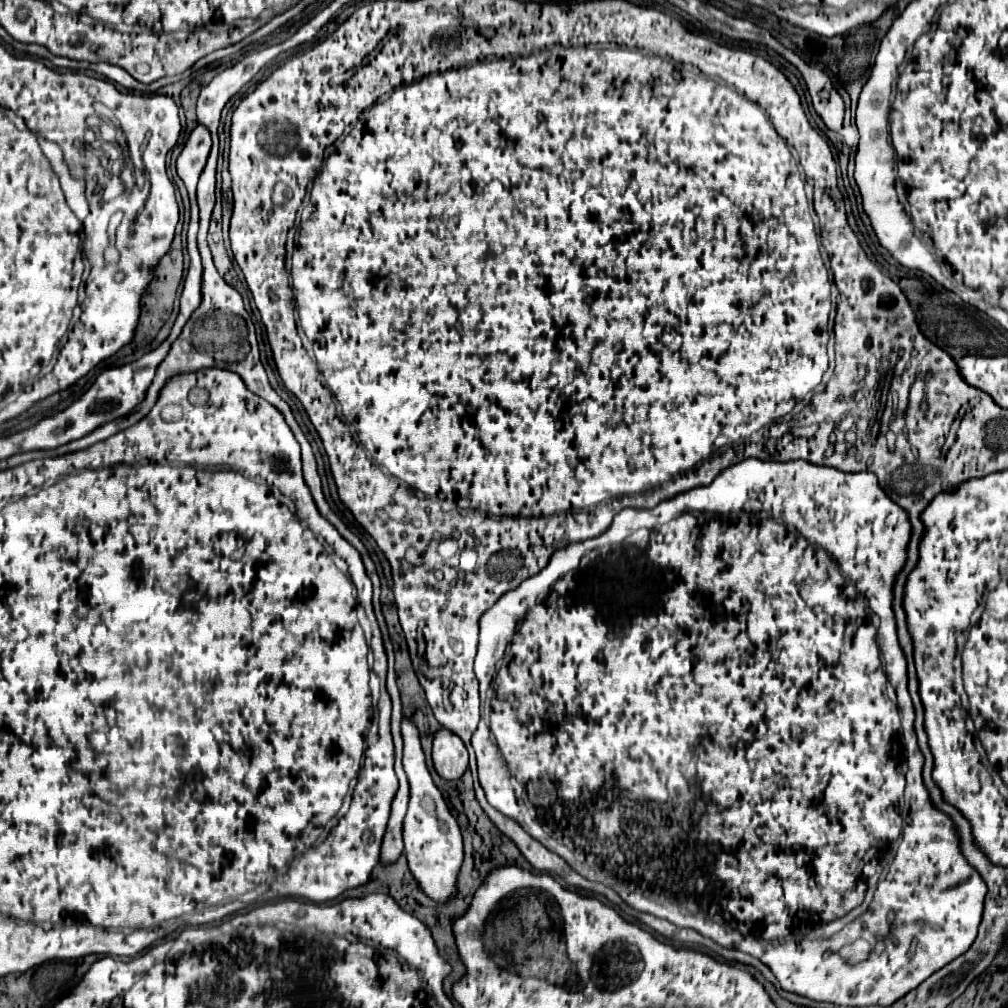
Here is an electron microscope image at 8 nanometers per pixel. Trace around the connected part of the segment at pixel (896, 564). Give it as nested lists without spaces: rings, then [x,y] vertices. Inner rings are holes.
[[[748,458],[748,460],[742,460],[742,462],[738,462],[738,464],[734,464],[734,466],[730,466],[730,468],[726,468],[726,470],[724,470],[724,472],[720,472],[720,474],[718,474],[718,476],[716,476],[716,478],[714,478],[714,482],[712,482],[712,483],[711,483],[711,484],[710,484],[710,485],[708,485],[708,486],[698,486],[698,488],[692,488],[692,490],[688,490],[688,492],[684,492],[684,493],[683,493],[683,494],[678,494],[678,496],[674,496],[674,498],[670,498],[670,500],[664,500],[664,502],[660,502],[660,504],[658,504],[658,506],[656,506],[656,508],[650,508],[650,510],[636,510],[636,508],[624,508],[624,510],[622,510],[622,512],[618,512],[618,514],[616,514],[616,516],[614,516],[614,522],[612,522],[612,526],[610,526],[610,528],[608,528],[608,530],[606,530],[606,532],[604,532],[604,534],[600,534],[600,536],[598,536],[598,537],[596,537],[596,538],[594,538],[594,539],[598,539],[598,540],[599,540],[599,542],[592,542],[592,540],[590,540],[590,542],[588,542],[588,540],[584,540],[584,542],[576,542],[576,544],[568,544],[568,548],[562,548],[562,550],[558,550],[558,552],[554,552],[554,554],[552,554],[552,558],[550,558],[550,562],[548,562],[548,566],[546,566],[546,568],[544,568],[544,570],[542,570],[542,572],[540,572],[540,574],[536,574],[536,576],[532,576],[532,578],[528,578],[528,582],[522,582],[522,584],[520,584],[520,586],[518,586],[518,588],[516,588],[516,590],[510,590],[510,592],[506,592],[506,594],[504,594],[504,596],[502,596],[502,598],[500,598],[500,600],[498,600],[498,602],[496,602],[496,604],[494,604],[494,606],[492,606],[492,608],[490,608],[490,610],[488,610],[488,612],[486,612],[486,614],[484,614],[484,616],[482,616],[482,618],[480,618],[480,621],[479,621],[479,641],[478,641],[478,646],[477,646],[477,653],[476,653],[476,656],[475,656],[475,660],[474,660],[474,672],[475,672],[475,675],[476,675],[476,678],[477,678],[477,680],[478,680],[478,683],[479,683],[479,694],[480,694],[480,699],[481,699],[481,701],[482,701],[482,702],[484,702],[484,708],[488,708],[488,722],[487,722],[487,720],[486,720],[486,719],[484,719],[484,718],[482,718],[482,719],[481,719],[481,720],[480,720],[480,722],[479,722],[479,724],[478,724],[478,726],[477,726],[477,728],[476,728],[476,730],[475,730],[475,732],[474,732],[474,734],[473,734],[473,736],[472,736],[472,746],[474,746],[474,750],[476,750],[476,760],[478,760],[478,778],[480,778],[480,784],[482,784],[482,788],[484,788],[484,792],[486,792],[486,800],[488,800],[488,802],[490,802],[490,806],[494,806],[494,808],[496,808],[496,810],[500,810],[500,812],[502,812],[502,814],[504,814],[504,816],[510,816],[510,818],[516,818],[516,820],[518,820],[518,822],[520,822],[520,824],[522,824],[522,826],[524,826],[524,830],[528,830],[528,834],[532,834],[532,838],[536,838],[536,840],[538,840],[538,842],[542,842],[542,844],[544,844],[544,846],[546,846],[546,848],[548,848],[548,850],[552,850],[552,852],[556,852],[556,854],[558,854],[558,856],[562,856],[562,858],[564,858],[564,860],[566,860],[566,862],[568,862],[568,864],[570,864],[570,866],[572,866],[572,868],[574,868],[574,870],[576,870],[576,872],[578,872],[578,874],[582,874],[582,876],[584,876],[584,878],[588,878],[588,880],[598,880],[598,882],[602,882],[602,884],[606,884],[606,886],[610,886],[610,888],[614,888],[614,890],[616,890],[616,892],[618,892],[618,894],[620,894],[620,896],[622,896],[622,900],[624,900],[624,902],[626,902],[626,904],[630,904],[630,906],[632,906],[632,908],[634,908],[634,910],[638,910],[638,912],[646,912],[646,914],[652,914],[652,916],[658,916],[658,918],[664,918],[664,920],[668,920],[668,922],[672,922],[672,924],[676,924],[676,926],[680,926],[680,928],[694,928],[694,930],[696,930],[696,932],[700,932],[700,934],[704,934],[704,936],[708,936],[708,938],[712,938],[712,940],[714,940],[714,942],[718,942],[718,944],[720,944],[720,946],[724,946],[724,948],[736,948],[736,950],[742,950],[742,952],[746,952],[746,954],[752,954],[752,956],[754,956],[754,958],[758,958],[758,960],[762,960],[762,962],[764,962],[764,964],[766,964],[766,966],[770,966],[770,970],[774,970],[774,976],[776,976],[776,978],[778,978],[778,982],[780,982],[780,986],[782,986],[782,988],[784,988],[784,990],[788,990],[788,992],[794,992],[794,994],[800,994],[800,996],[806,996],[806,998],[810,998],[810,1000],[816,1000],[816,1002],[832,1002],[832,1004],[838,1004],[838,1006],[872,1006],[872,1004],[880,1004],[880,1006],[888,1006],[888,1004],[894,1004],[894,1002],[898,1002],[898,998],[902,998],[902,996],[906,996],[906,994],[908,994],[908,990],[914,990],[914,988],[918,988],[918,986],[920,986],[920,984],[922,984],[922,982],[924,982],[924,980],[926,980],[926,978],[928,978],[928,976],[932,976],[932,974],[934,974],[934,972],[938,972],[938,970],[940,970],[940,968],[944,968],[944,966],[946,966],[946,964],[950,964],[950,962],[952,962],[952,960],[954,960],[954,958],[958,958],[958,956],[962,956],[962,954],[964,954],[964,952],[968,952],[968,948],[970,948],[970,946],[972,946],[972,942],[974,942],[974,938],[976,938],[976,932],[978,932],[978,924],[980,924],[980,918],[982,918],[982,908],[984,908],[984,896],[986,896],[986,890],[988,890],[988,888],[986,888],[986,882],[984,882],[984,880],[982,880],[982,878],[980,878],[980,874],[976,874],[976,868],[974,868],[974,866],[968,866],[968,860],[966,860],[966,858],[964,858],[964,856],[962,856],[962,852],[960,852],[960,836],[958,836],[958,830],[956,830],[956,826],[954,826],[954,822],[952,822],[952,818],[950,818],[950,816],[948,816],[948,814],[944,814],[944,812],[942,812],[942,810],[938,810],[938,808],[936,808],[936,806],[934,806],[934,804],[932,804],[932,800],[930,800],[930,792],[928,792],[928,790],[926,790],[926,786],[924,786],[924,782],[922,782],[922,766],[924,766],[924,756],[922,756],[922,754],[920,754],[920,750],[918,750],[918,742],[916,742],[916,734],[915,734],[915,731],[914,731],[914,706],[912,706],[912,700],[910,700],[910,694],[908,694],[908,670],[906,670],[906,660],[904,660],[904,650],[902,650],[902,646],[900,646],[900,642],[898,642],[898,634],[896,634],[896,622],[894,622],[894,620],[896,620],[896,618],[894,618],[894,610],[892,610],[892,602],[894,602],[894,594],[892,594],[892,590],[894,590],[894,582],[896,582],[896,576],[898,576],[898,572],[900,572],[900,570],[902,570],[902,566],[904,566],[904,564],[906,564],[906,560],[908,560],[908,542],[910,542],[910,536],[912,536],[912,524],[910,524],[910,516],[908,516],[908,512],[906,512],[906,510],[904,510],[904,508],[900,508],[900,506],[898,506],[898,504],[896,504],[896,502],[892,502],[892,500],[890,500],[890,498],[888,498],[888,494],[886,494],[886,492],[884,492],[884,490],[882,490],[882,488],[880,488],[880,484],[878,484],[878,478],[876,478],[876,474],[870,474],[870,472],[854,472],[854,474],[852,474],[852,472],[840,472],[840,470],[836,470],[836,468],[828,468],[828,466],[818,466],[818,464],[812,464],[812,462],[806,462],[806,460],[794,460],[794,462],[762,462],[762,460],[756,460],[756,458]],[[592,558],[600,558],[600,566],[592,566]],[[600,574],[614,574],[614,582],[600,582]],[[866,600],[868,600],[868,604],[870,604],[870,608],[872,608],[872,610],[876,610],[876,614],[880,614],[880,628],[876,628],[876,624],[874,624],[874,622],[872,622],[872,618],[870,618],[870,610],[868,610],[868,606],[866,606]],[[888,683],[889,683],[889,684],[891,684],[891,685],[892,685],[892,686],[894,686],[894,690],[895,690],[895,692],[896,692],[896,698],[897,698],[897,706],[896,706],[896,704],[894,704],[894,702],[892,702],[892,700],[890,700],[890,698],[888,698],[888,694],[886,694],[886,686],[888,686]],[[900,830],[902,830],[902,842],[900,842],[900,845],[899,845],[899,846],[896,846],[896,840],[898,840],[898,836],[900,836]],[[888,864],[890,864],[890,865],[889,865],[889,867],[888,867],[888,874],[886,874],[886,876],[884,876],[884,880],[882,880],[882,882],[880,882],[880,884],[878,884],[878,888],[876,888],[876,894],[874,894],[874,896],[876,896],[876,898],[874,898],[874,900],[872,900],[872,904],[870,904],[870,908],[868,908],[868,912],[866,912],[866,914],[864,914],[864,916],[862,916],[862,918],[861,918],[861,920],[862,920],[862,921],[863,921],[863,922],[864,922],[864,923],[865,923],[865,926],[866,926],[866,932],[865,932],[865,934],[866,934],[866,935],[865,935],[865,936],[863,936],[863,938],[865,938],[865,939],[866,939],[866,940],[868,940],[868,942],[870,942],[870,944],[872,944],[872,946],[873,946],[873,945],[874,945],[874,943],[875,943],[875,942],[876,942],[876,941],[878,941],[878,940],[883,940],[883,941],[884,941],[884,942],[885,942],[885,948],[884,948],[884,952],[882,952],[882,954],[876,954],[876,956],[870,956],[870,958],[866,958],[866,960],[864,960],[864,962],[862,962],[862,964],[854,964],[854,966],[852,966],[852,968],[848,968],[848,964],[846,964],[846,962],[844,962],[844,958],[842,958],[842,956],[840,956],[840,954],[838,954],[838,950],[840,950],[840,948],[842,948],[842,946],[844,946],[844,938],[840,938],[840,934],[836,934],[836,936],[832,936],[832,938],[814,938],[814,940],[810,940],[810,938],[806,938],[806,936],[796,936],[796,934],[800,934],[800,932],[806,932],[806,930],[804,930],[804,924],[808,924],[808,922],[806,922],[806,920],[810,920],[810,922],[830,922],[830,920],[834,920],[834,918],[842,918],[842,916],[844,916],[844,914],[848,914],[848,912],[850,912],[850,910],[852,910],[852,908],[856,908],[856,906],[858,906],[858,904],[862,904],[862,902],[864,902],[864,896],[866,896],[866,890],[868,890],[868,888],[870,888],[870,886],[874,886],[874,884],[876,884],[876,876],[880,876],[880,870],[884,870],[884,868],[886,868],[886,866],[888,866]],[[889,928],[891,928],[891,929],[890,929],[890,934],[888,934],[888,938],[887,938],[887,937],[886,937],[886,939],[884,939],[884,938],[882,938],[882,937],[881,937],[881,936],[880,936],[880,934],[879,934],[879,932],[886,932],[886,930],[889,930]]]

